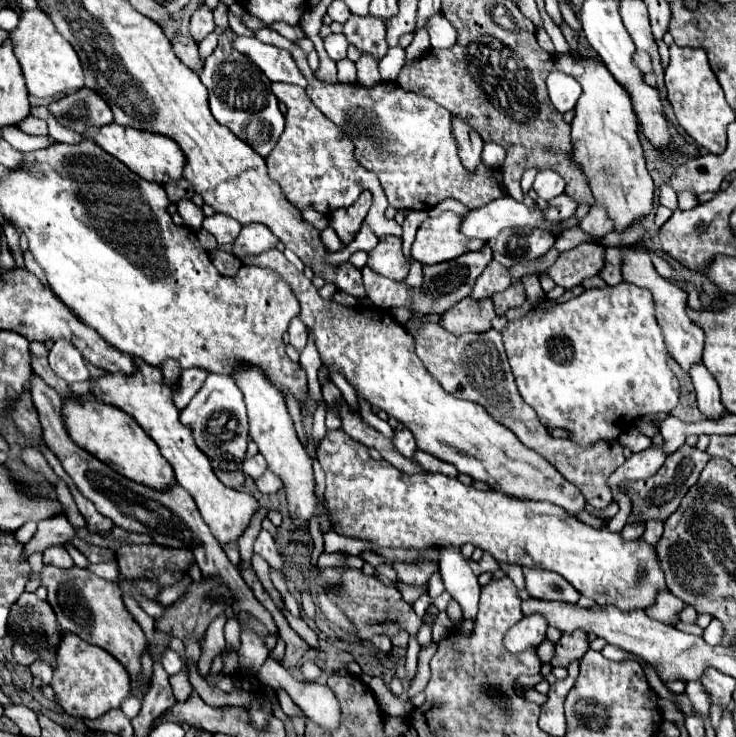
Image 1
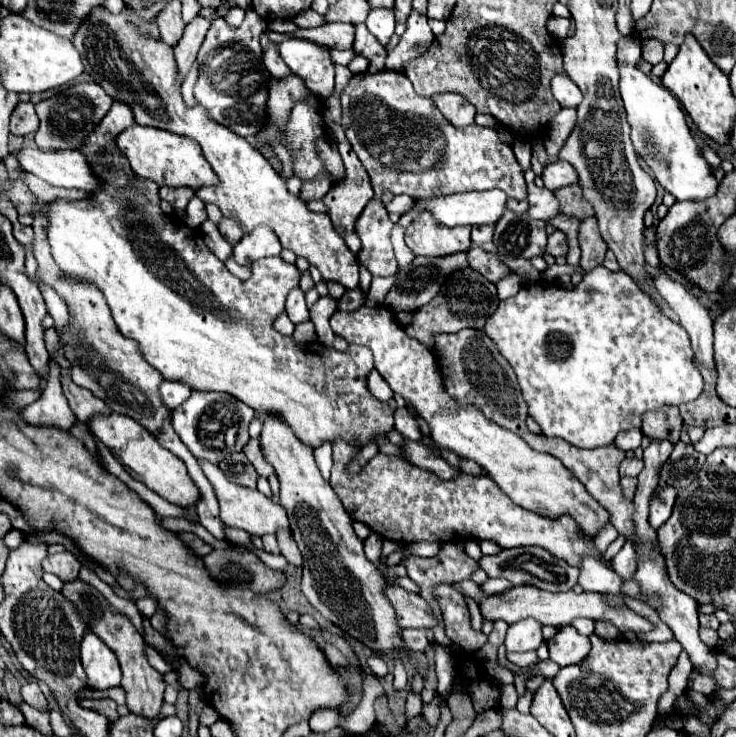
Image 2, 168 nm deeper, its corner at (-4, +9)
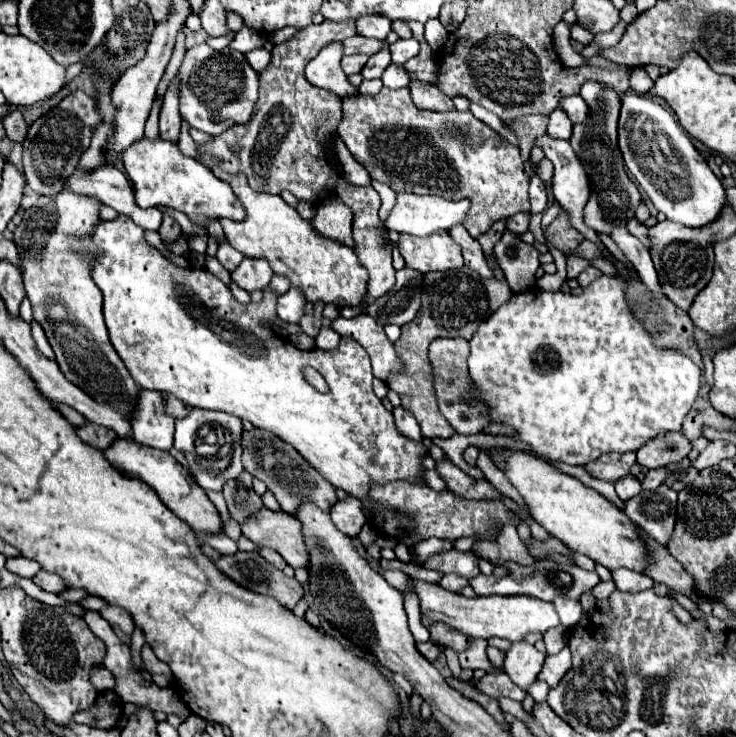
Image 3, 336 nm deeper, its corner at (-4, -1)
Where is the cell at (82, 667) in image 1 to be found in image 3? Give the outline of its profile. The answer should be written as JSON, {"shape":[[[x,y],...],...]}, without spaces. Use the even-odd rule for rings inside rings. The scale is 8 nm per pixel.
{"shape":[[[103,664],[93,666],[89,676],[91,676],[91,684],[95,686],[97,692],[107,692],[107,690],[115,688],[115,676]]]}

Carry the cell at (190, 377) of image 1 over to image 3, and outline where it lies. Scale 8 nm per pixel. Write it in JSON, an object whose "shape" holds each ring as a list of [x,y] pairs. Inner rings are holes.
{"shape":[[[141,392],[141,416],[137,416],[137,420],[133,420],[131,424],[133,440],[143,446],[171,450],[175,418],[165,410],[167,402],[161,392]]]}

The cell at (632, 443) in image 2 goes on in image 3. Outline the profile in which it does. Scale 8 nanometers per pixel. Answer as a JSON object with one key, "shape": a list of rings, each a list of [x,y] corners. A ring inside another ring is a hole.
{"shape":[[[609,452],[605,456],[599,456],[599,460],[589,462],[585,470],[601,480],[615,482],[621,476],[629,474],[629,468],[635,464],[635,452]]]}

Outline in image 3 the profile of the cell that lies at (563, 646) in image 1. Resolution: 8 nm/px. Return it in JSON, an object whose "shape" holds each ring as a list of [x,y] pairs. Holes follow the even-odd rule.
{"shape":[[[566,645],[561,652],[555,655],[547,655],[541,672],[539,672],[539,680],[553,680],[549,682],[551,686],[557,684],[557,680],[563,678],[563,674],[567,672],[567,656],[569,656],[569,664],[571,664],[571,650]],[[553,658],[553,662],[549,662]]]}

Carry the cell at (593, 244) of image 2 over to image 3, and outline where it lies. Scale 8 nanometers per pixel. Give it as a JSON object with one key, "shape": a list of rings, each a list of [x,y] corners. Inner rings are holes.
{"shape":[[[587,266],[579,276],[577,276],[577,282],[585,288],[585,286],[589,286],[593,280],[597,280],[601,276],[601,272],[595,268],[595,266]]]}

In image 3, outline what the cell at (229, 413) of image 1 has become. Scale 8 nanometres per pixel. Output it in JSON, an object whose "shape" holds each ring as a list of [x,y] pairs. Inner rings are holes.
{"shape":[[[191,408],[185,418],[175,420],[175,448],[185,454],[197,484],[205,490],[221,490],[225,480],[241,474],[241,434],[241,420],[227,412]]]}

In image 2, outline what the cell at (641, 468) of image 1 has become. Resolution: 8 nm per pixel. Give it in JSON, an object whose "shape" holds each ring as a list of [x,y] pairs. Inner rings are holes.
{"shape":[[[631,458],[631,460],[623,460],[621,462],[621,470],[625,476],[637,476],[643,470],[643,460]]]}

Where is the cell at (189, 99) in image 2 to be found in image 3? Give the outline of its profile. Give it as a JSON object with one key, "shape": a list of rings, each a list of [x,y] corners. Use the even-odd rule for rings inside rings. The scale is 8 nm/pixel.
{"shape":[[[182,121],[180,136],[178,139],[178,146],[181,152],[186,156],[197,157],[197,144],[193,141],[189,134],[190,125],[186,121]]]}

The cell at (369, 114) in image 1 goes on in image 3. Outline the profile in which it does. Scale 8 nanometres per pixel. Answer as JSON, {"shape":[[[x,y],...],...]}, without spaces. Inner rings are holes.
{"shape":[[[381,88],[379,94],[375,96],[365,96],[365,94],[353,94],[349,98],[343,98],[343,120],[339,122],[339,138],[347,144],[349,152],[353,154],[353,158],[369,172],[369,176],[381,184],[387,184],[391,190],[395,192],[413,192],[413,194],[437,194],[437,196],[445,196],[447,200],[463,200],[467,198],[471,202],[471,210],[469,210],[469,220],[465,220],[465,228],[473,238],[479,238],[481,234],[485,234],[497,220],[501,218],[509,218],[521,210],[529,210],[529,176],[523,170],[523,162],[519,158],[519,148],[511,146],[507,140],[503,140],[495,130],[491,130],[487,124],[483,124],[481,120],[477,120],[471,112],[429,112],[429,110],[417,110],[417,106],[411,100],[411,92],[409,88],[399,88],[399,90],[389,90],[389,88]]]}

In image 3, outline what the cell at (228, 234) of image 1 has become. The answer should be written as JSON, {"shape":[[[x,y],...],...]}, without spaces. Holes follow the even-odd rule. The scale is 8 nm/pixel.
{"shape":[[[227,240],[225,242],[221,242],[219,244],[219,250],[217,250],[217,260],[229,270],[229,272],[233,272],[237,266],[239,266],[239,262],[243,260],[243,254],[241,252],[237,252]]]}

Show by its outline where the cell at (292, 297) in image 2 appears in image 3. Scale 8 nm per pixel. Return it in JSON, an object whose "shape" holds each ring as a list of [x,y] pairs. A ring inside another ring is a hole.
{"shape":[[[291,286],[283,296],[279,296],[277,300],[277,316],[283,322],[289,324],[299,324],[299,320],[303,318],[303,308],[307,304],[307,298],[303,294],[301,288]]]}

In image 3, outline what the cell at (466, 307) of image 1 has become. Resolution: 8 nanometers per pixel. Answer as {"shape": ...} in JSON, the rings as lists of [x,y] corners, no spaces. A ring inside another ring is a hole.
{"shape":[[[459,268],[459,270],[447,270],[447,272],[429,272],[425,274],[425,280],[423,280],[423,298],[421,298],[421,310],[419,314],[415,316],[415,320],[411,320],[409,324],[405,324],[401,330],[401,338],[395,342],[395,348],[397,348],[397,354],[401,356],[401,360],[405,360],[405,376],[393,376],[393,380],[389,380],[389,388],[395,390],[399,396],[401,396],[401,408],[409,410],[415,420],[419,422],[421,426],[421,432],[425,438],[451,438],[455,434],[455,428],[445,420],[445,416],[439,412],[437,408],[437,396],[435,396],[435,386],[433,386],[433,380],[435,380],[435,374],[433,374],[433,366],[429,362],[429,344],[435,340],[435,338],[455,338],[455,336],[461,336],[465,340],[471,340],[473,334],[477,332],[477,328],[487,320],[487,316],[491,316],[499,306],[507,304],[507,300],[513,296],[511,288],[507,282],[499,282],[499,280],[481,280],[481,276],[477,276],[475,272],[469,272],[469,268]]]}

